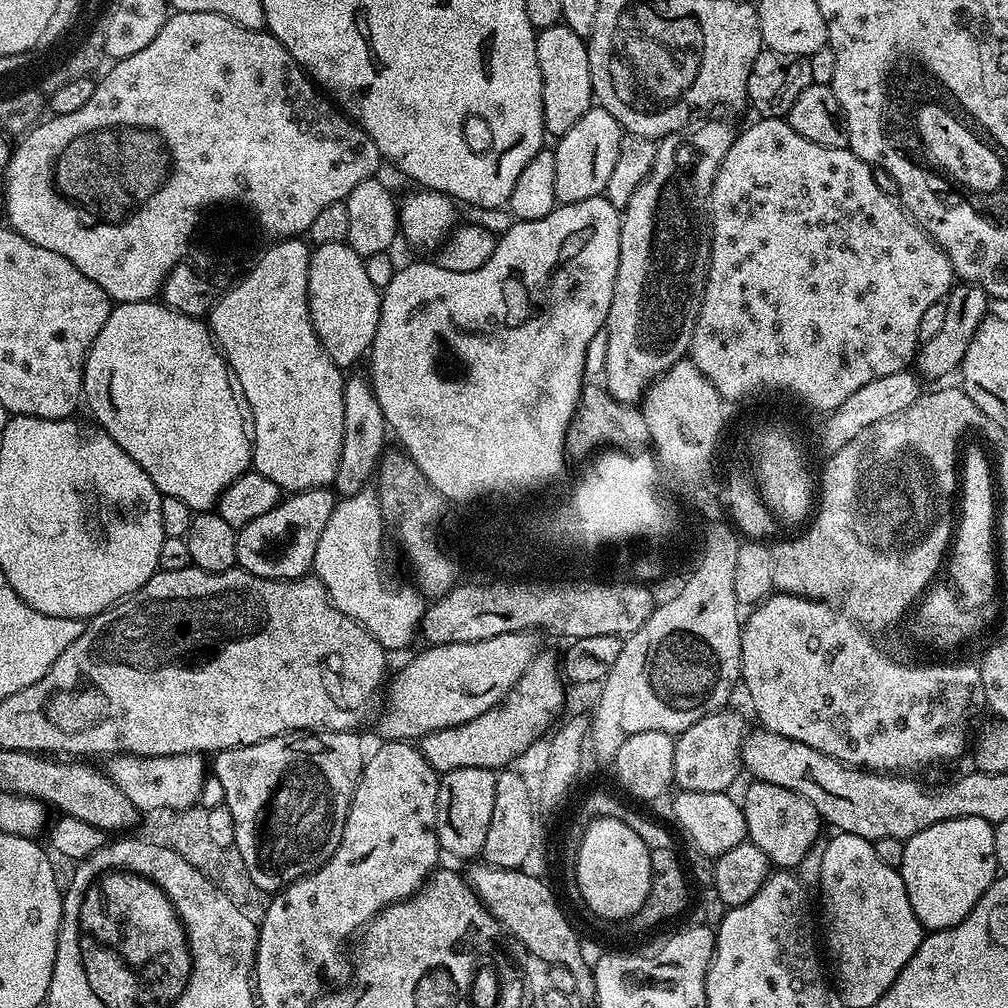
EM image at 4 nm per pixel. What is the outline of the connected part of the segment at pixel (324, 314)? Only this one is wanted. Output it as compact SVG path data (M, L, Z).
M348 243L342 244L317 244L310 252L310 270L308 271L308 309L312 325L318 335L326 354L341 370L348 370L351 364L356 364L360 359L369 355L372 343L378 330L380 317L381 289L370 282L366 275L364 257L359 256Z

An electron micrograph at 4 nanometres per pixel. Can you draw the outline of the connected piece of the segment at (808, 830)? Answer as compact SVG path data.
M756 780L744 792L742 799L744 817L746 818L747 839L762 854L766 854L769 865L780 870L795 870L802 858L809 854L820 837L822 821L818 810L802 798L794 790L786 790L786 786L774 786L770 782Z

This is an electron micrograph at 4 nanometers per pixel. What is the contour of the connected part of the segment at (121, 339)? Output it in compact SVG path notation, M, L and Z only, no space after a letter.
M155 299L129 304L117 303L106 318L106 326L98 330L98 338L94 338L88 351L84 363L83 399L86 401L86 408L88 404L89 410L92 411L91 419L103 428L107 436L114 438L114 442L118 442L118 446L122 446L122 450L126 450L126 454L134 458L134 462L138 462L138 466L142 466L142 470L150 478L150 482L154 482L161 496L182 498L182 502L186 502L186 506L190 506L193 513L215 509L216 502L226 490L226 486L230 486L230 482L237 480L243 472L249 471L252 462L252 437L246 423L246 408L234 387L234 377L228 363L216 347L216 341L212 339L212 333L203 319L170 310L163 302L157 302Z

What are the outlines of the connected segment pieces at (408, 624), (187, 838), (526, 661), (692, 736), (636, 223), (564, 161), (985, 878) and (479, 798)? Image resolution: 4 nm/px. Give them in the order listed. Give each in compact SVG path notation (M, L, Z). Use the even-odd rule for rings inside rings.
M365 490L337 499L330 522L318 540L311 571L322 582L332 605L358 622L385 650L404 648L421 631L426 600L415 587L399 592L388 585L380 555L384 552L386 521L375 491Z
M197 806L186 810L150 810L143 813L143 828L143 839L149 840L151 844L166 846L166 850L174 850L174 854L186 858L186 862L197 868L211 884L218 886L218 890L222 890L222 894L226 894L226 898L230 898L230 902L234 902L234 906L238 906L242 914L257 922L263 920L265 893L261 892L254 878L250 878L250 870L240 851L235 846L223 848L218 846L218 842L214 842L206 823L204 808Z
M535 631L516 632L486 638L485 641L434 644L425 647L425 652L418 653L396 677L395 675L391 677L390 695L378 716L381 736L379 739L384 742L393 740L416 742L426 734L457 728L486 714L486 710L499 704L508 695L508 691L515 688L516 683L526 674L526 670L532 667L538 656L536 651L540 648L539 638L541 639Z
M719 710L699 718L686 731L675 737L674 784L681 792L728 792L731 784L742 776L742 757L744 738L750 731L750 725L736 712Z
M712 128L709 132L698 133L693 140L680 139L684 138L673 134L665 136L663 140L657 143L654 166L650 170L646 182L642 182L642 186L638 186L638 190L634 190L634 198L630 198L630 202L623 208L620 217L618 274L614 282L614 298L610 298L610 314L608 315L608 323L606 325L608 341L604 344L604 379L602 379L604 388L620 403L635 405L637 402L643 401L644 393L648 391L653 380L666 370L670 370L670 366L674 366L677 362L685 359L685 357L689 355L692 347L694 326L696 325L696 319L700 313L700 303L704 297L704 287L706 286L708 267L710 266L710 254L712 253L712 229L710 227L712 187L714 186L716 171L720 169L720 160L728 153L730 135L728 136L728 132L724 128Z
M593 106L586 114L582 114L582 118L578 118L578 122L574 122L574 126L570 126L570 130L566 130L564 136L555 141L554 190L561 205L582 202L586 198L594 198L603 193L606 182L610 182L610 173L614 171L614 162L618 162L621 135L622 129L614 114L610 114L602 107Z
M954 818L938 822L904 841L902 866L898 871L906 886L906 898L910 898L910 910L914 910L921 928L935 930L960 924L962 918L974 910L978 898L982 898L982 894L998 878L994 858L994 825L982 818Z
M459 768L440 776L436 803L436 837L447 855L449 852L460 860L471 861L483 853L486 830L490 830L490 818L494 814L496 778L497 773L490 768Z

